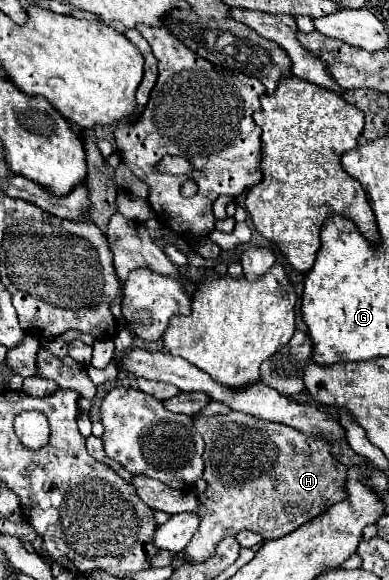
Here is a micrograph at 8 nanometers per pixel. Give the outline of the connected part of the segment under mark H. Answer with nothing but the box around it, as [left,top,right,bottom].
[185,410,347,564]

